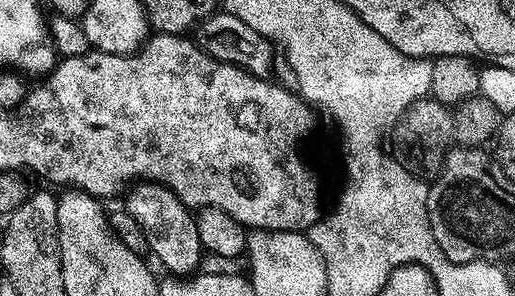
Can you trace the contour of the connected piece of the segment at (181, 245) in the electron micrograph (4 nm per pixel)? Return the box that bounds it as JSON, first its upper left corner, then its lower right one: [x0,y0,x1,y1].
[127,182,203,278]

